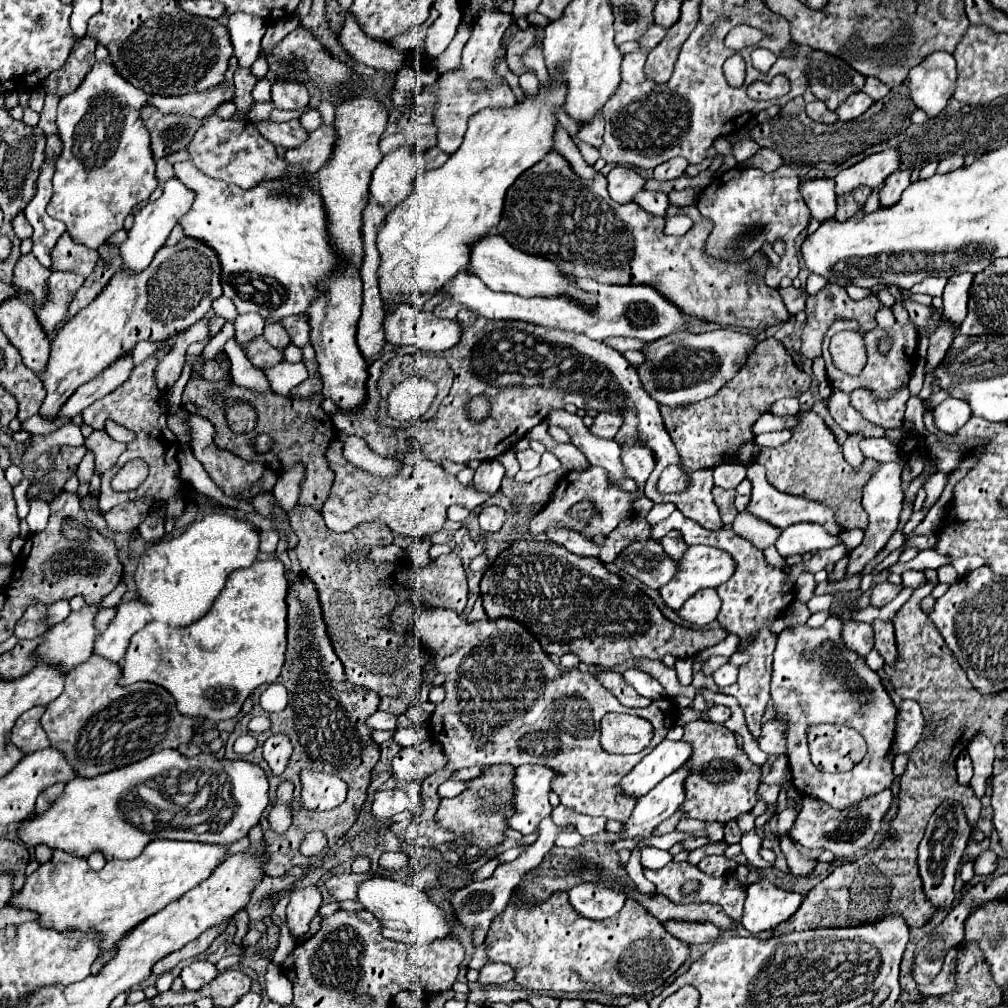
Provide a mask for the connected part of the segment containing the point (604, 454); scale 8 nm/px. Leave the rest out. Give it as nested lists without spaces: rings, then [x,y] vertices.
[[[551,410],[551,416],[547,416],[549,424],[557,424],[563,430],[567,430],[567,434],[571,436],[571,444],[575,444],[585,458],[589,460],[589,464],[601,466],[609,472],[611,480],[615,484],[619,484],[625,492],[635,492],[637,486],[631,478],[623,478],[623,464],[621,464],[621,448],[615,440],[605,440],[605,438],[597,438],[593,436],[583,420],[577,414],[569,414],[565,410]]]

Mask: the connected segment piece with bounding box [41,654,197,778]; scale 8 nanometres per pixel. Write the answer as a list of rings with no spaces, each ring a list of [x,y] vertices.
[[[91,656],[65,676],[63,694],[53,700],[41,716],[41,726],[47,732],[51,746],[63,752],[77,776],[93,778],[133,762],[139,762],[165,748],[189,744],[195,736],[193,720],[179,716],[171,694],[157,684],[137,682],[119,686],[117,664]]]

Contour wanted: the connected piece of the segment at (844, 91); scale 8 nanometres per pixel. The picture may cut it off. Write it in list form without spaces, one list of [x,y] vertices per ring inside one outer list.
[[[813,50],[809,58],[809,88],[831,112],[835,112],[851,94],[861,92],[865,76],[855,72],[845,60],[821,50]]]

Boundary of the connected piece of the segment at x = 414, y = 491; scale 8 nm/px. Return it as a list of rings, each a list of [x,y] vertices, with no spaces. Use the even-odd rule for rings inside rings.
[[[335,438],[327,450],[331,468],[335,468],[335,482],[329,492],[329,500],[323,506],[323,520],[327,528],[335,532],[347,532],[351,528],[374,520],[385,522],[393,532],[411,538],[423,538],[439,532],[447,520],[447,508],[451,504],[463,504],[469,510],[481,506],[491,498],[487,492],[479,492],[475,484],[461,484],[455,476],[447,474],[437,462],[429,460],[421,450],[397,452],[389,458],[401,464],[397,476],[379,478],[363,468],[357,468],[347,462],[343,456],[343,442]]]

